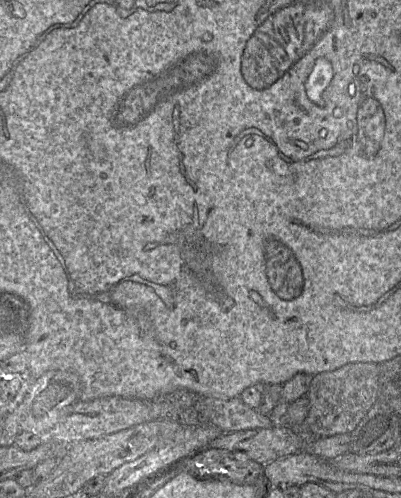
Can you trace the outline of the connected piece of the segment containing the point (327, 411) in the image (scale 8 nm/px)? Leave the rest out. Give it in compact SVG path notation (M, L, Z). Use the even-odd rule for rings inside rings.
M349 363L330 372L313 376L307 397L310 408L303 430L314 438L351 433L378 401L379 364Z

